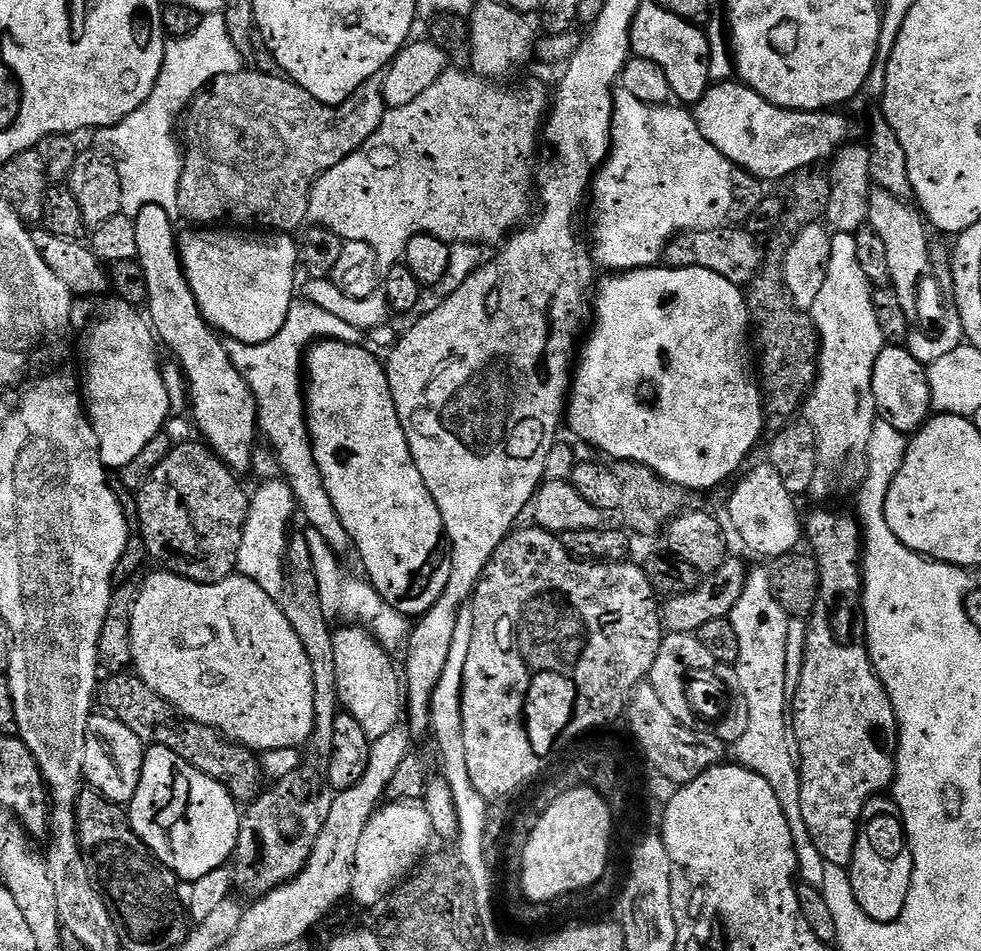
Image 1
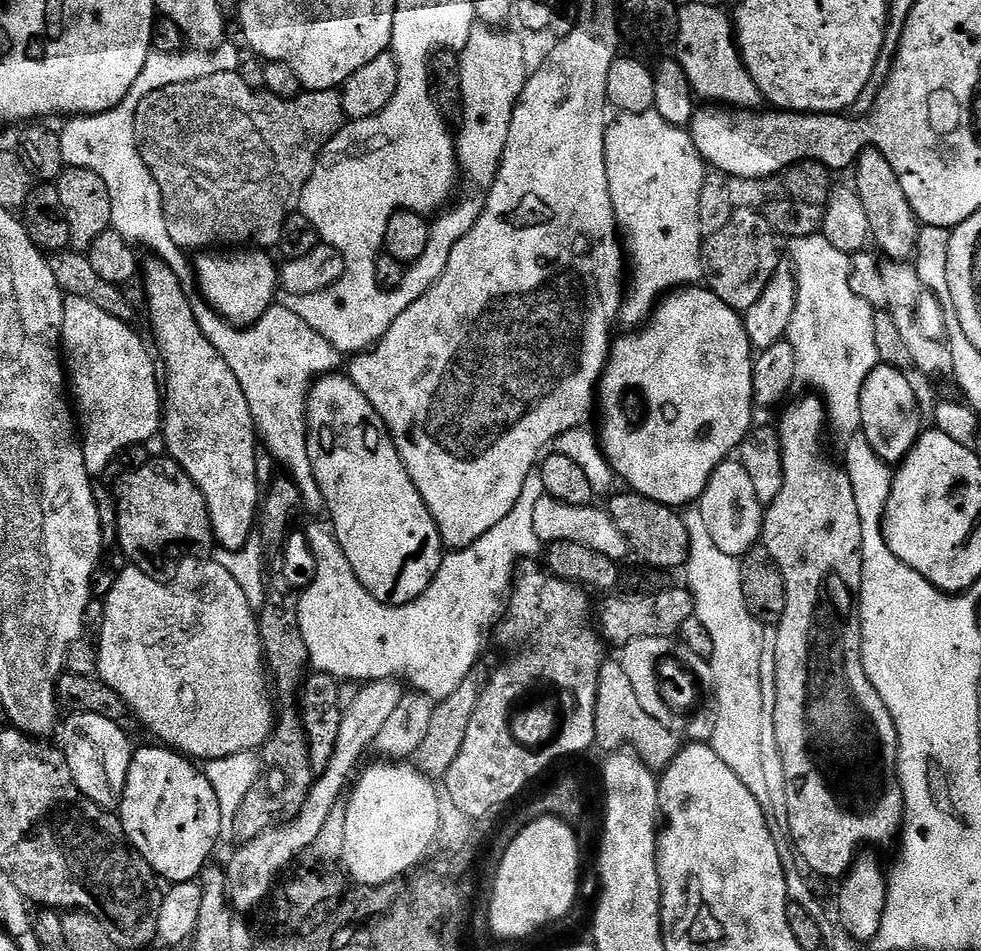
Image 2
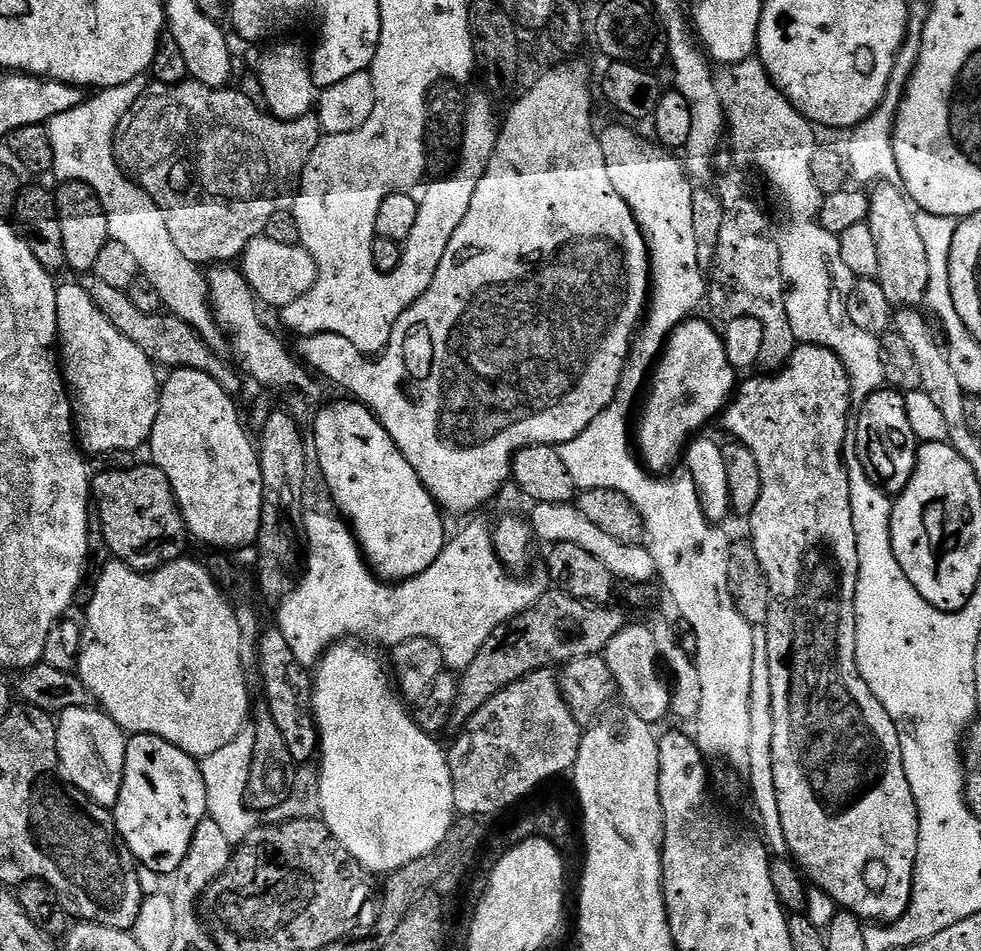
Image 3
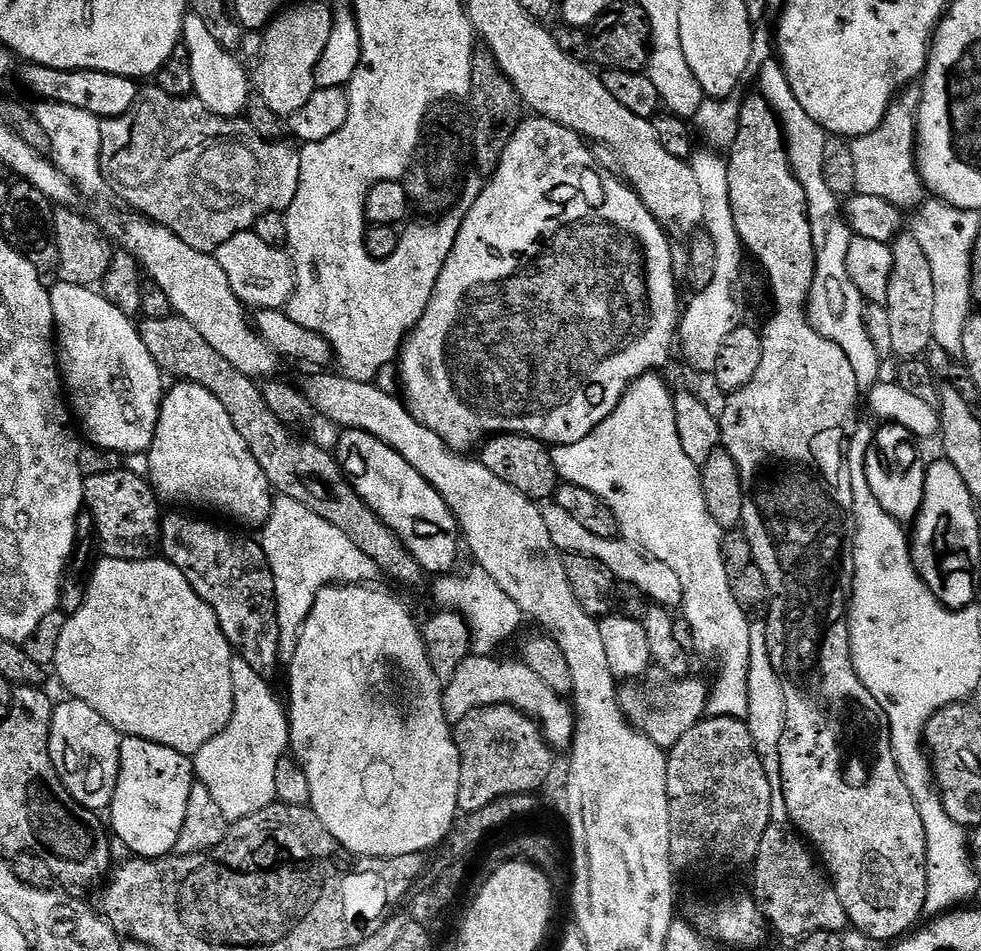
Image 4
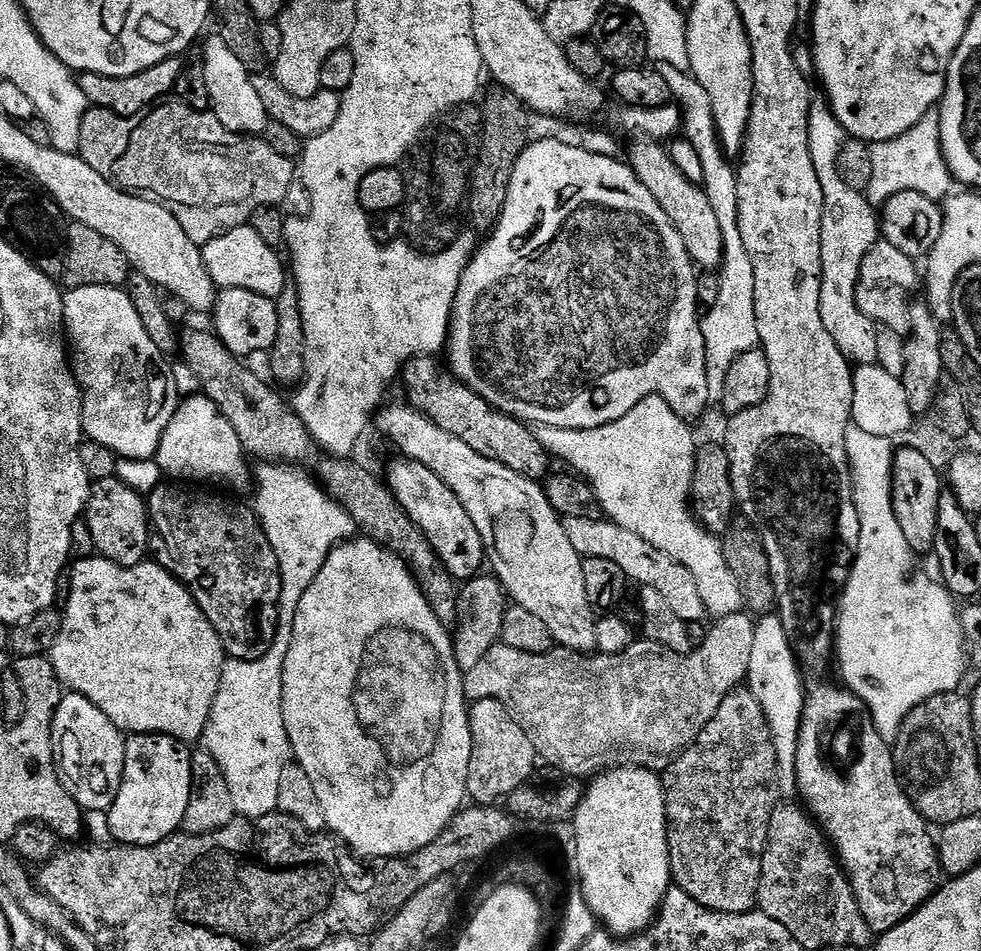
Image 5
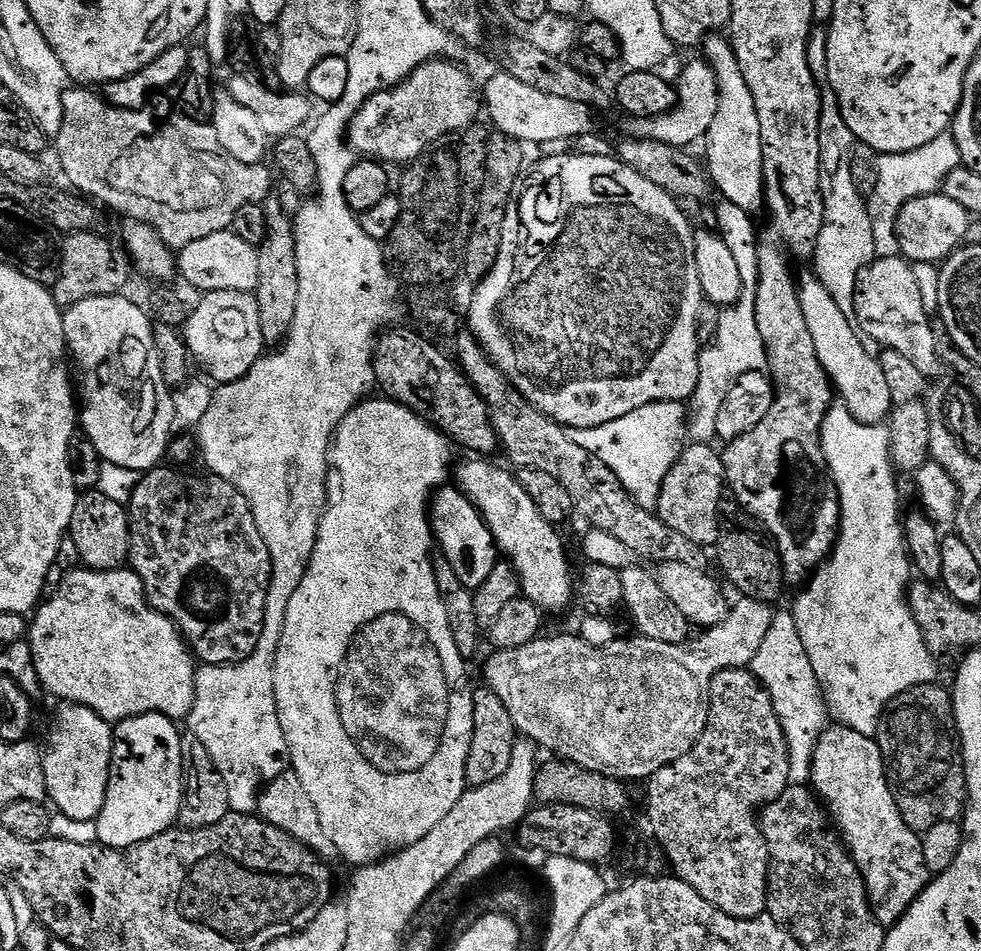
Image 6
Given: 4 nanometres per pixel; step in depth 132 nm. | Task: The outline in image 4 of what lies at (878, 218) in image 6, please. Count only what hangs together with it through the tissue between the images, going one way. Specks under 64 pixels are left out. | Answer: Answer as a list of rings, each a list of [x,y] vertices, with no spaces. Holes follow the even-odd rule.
[[[909,86],[892,101],[878,130],[862,137],[866,145],[851,149],[852,176],[856,180],[857,193],[870,192],[874,198],[904,206],[907,200],[926,192],[916,167],[916,116],[919,112],[920,88]]]

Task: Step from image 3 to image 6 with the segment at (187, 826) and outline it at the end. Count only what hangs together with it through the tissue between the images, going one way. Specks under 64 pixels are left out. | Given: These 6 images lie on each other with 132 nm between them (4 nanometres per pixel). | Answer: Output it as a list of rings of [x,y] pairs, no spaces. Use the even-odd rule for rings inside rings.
[[[157,712],[131,716],[115,725],[112,733],[112,765],[104,805],[96,815],[96,838],[106,848],[129,848],[168,831],[179,821],[180,803],[184,800],[184,771],[182,770],[182,735],[177,721]]]

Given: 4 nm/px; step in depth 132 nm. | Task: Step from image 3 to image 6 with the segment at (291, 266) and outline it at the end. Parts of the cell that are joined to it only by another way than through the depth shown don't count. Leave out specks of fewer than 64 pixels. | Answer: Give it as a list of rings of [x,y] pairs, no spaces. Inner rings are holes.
[[[219,232],[206,238],[198,238],[198,242],[190,242],[190,246],[179,249],[178,272],[192,288],[197,288],[200,294],[206,292],[250,292],[255,293],[258,286],[258,248],[250,242],[242,242],[235,232]]]

